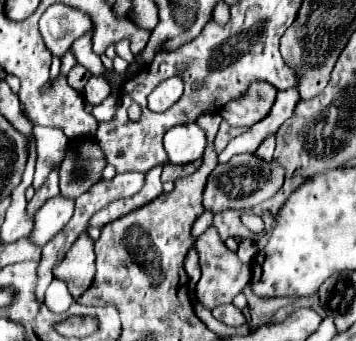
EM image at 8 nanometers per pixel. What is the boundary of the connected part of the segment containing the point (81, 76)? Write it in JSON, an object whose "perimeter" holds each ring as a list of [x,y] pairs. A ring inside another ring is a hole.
{"perimeter":[[[75,65],[75,69],[71,69],[71,73],[67,75],[69,85],[78,92],[83,91],[89,77],[91,77],[91,73],[87,73],[87,69],[83,65]]]}

